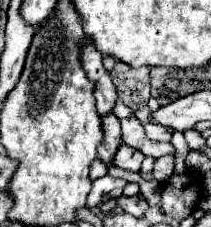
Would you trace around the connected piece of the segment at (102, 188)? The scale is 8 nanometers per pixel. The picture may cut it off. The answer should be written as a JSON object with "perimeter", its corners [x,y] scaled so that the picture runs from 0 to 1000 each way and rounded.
{"perimeter":[[[517,771],[460,789],[460,797],[441,806],[441,833],[431,833],[422,868],[412,868],[412,912],[479,903],[479,877],[488,877],[498,859],[517,859],[517,850],[573,850],[592,815],[602,815],[592,789],[545,789],[545,780],[517,780]]]}

